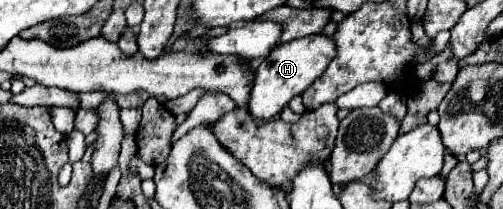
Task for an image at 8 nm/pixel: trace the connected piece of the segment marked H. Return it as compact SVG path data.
M309 34L275 46L275 50L271 50L271 54L257 66L249 98L249 112L261 120L275 118L295 94L303 94L325 72L329 62L335 58L335 52L335 40L325 34Z

